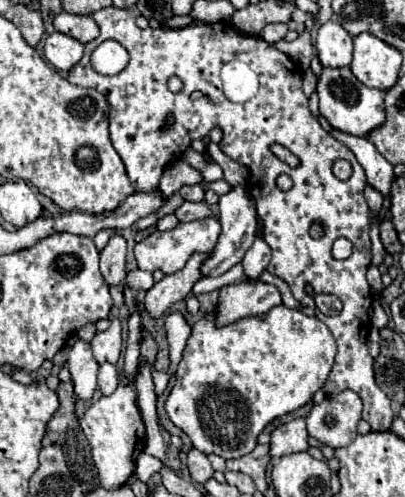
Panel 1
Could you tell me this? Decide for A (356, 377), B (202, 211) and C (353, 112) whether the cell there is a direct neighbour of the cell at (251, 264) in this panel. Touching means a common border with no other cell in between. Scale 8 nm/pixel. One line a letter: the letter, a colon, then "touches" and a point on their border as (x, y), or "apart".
A: touches (269, 247)
B: apart
C: apart

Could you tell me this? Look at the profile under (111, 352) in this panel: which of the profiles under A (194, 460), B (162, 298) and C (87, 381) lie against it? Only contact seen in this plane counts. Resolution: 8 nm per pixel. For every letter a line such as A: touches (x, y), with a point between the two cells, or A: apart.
A: apart
B: apart
C: touches (93, 354)

